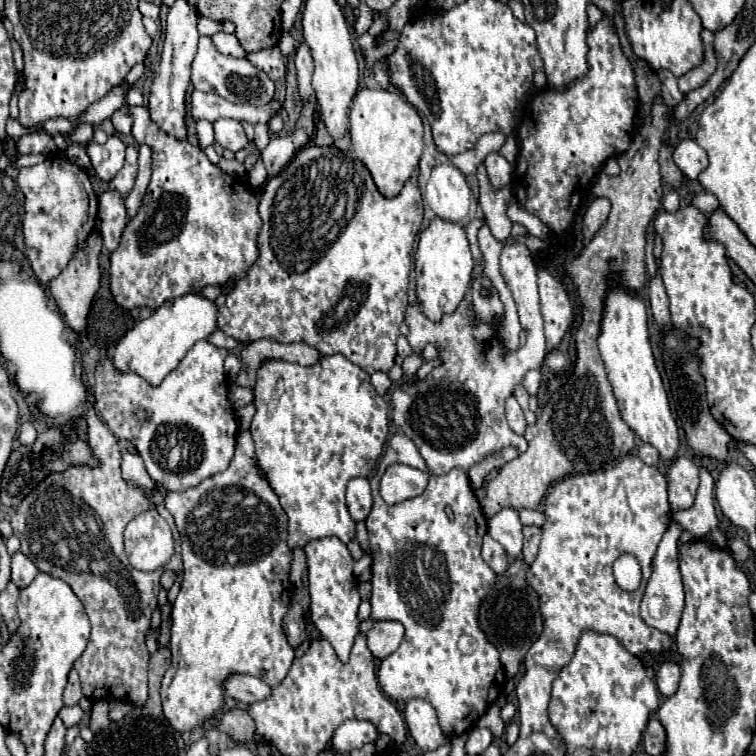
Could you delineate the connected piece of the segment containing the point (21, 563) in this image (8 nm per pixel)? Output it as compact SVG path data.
M15 552L13 562L11 562L11 582L15 582L19 588L25 588L33 582L33 578L39 574L37 566L23 554Z

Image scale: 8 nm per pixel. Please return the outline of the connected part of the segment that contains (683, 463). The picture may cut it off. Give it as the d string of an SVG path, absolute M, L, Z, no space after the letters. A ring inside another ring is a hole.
M675 458L667 470L671 510L687 510L695 502L699 486L699 468L689 458Z

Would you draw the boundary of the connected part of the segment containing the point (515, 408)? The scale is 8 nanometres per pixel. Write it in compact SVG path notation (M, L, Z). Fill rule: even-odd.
M513 396L507 400L505 408L507 408L507 422L509 422L511 430L513 430L515 434L523 434L525 428L527 428L527 422L525 422L525 416L523 416L521 406L517 404L517 400L515 400Z

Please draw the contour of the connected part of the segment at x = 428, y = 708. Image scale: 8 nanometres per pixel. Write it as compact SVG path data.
M421 698L409 700L405 706L405 722L409 726L411 736L415 738L417 746L423 752L429 750L437 750L441 744L447 744L451 740L451 736L447 736L439 722L437 722L437 714L433 710L433 706Z

